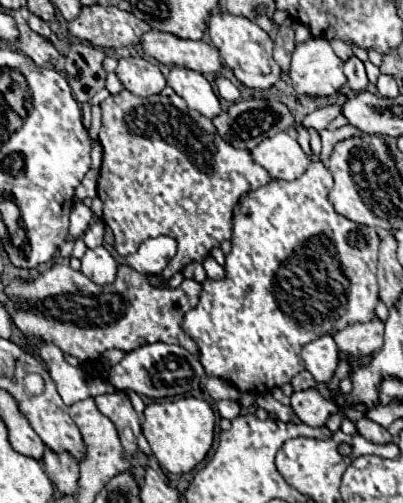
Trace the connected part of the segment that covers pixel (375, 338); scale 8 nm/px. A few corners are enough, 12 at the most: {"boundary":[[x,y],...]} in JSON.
{"boundary":[[383,321],[351,323],[333,339],[347,355],[383,345]]}

